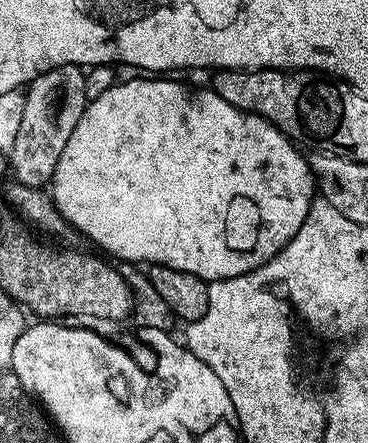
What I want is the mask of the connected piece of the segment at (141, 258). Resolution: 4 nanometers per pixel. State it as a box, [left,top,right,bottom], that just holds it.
[52,78,316,282]

